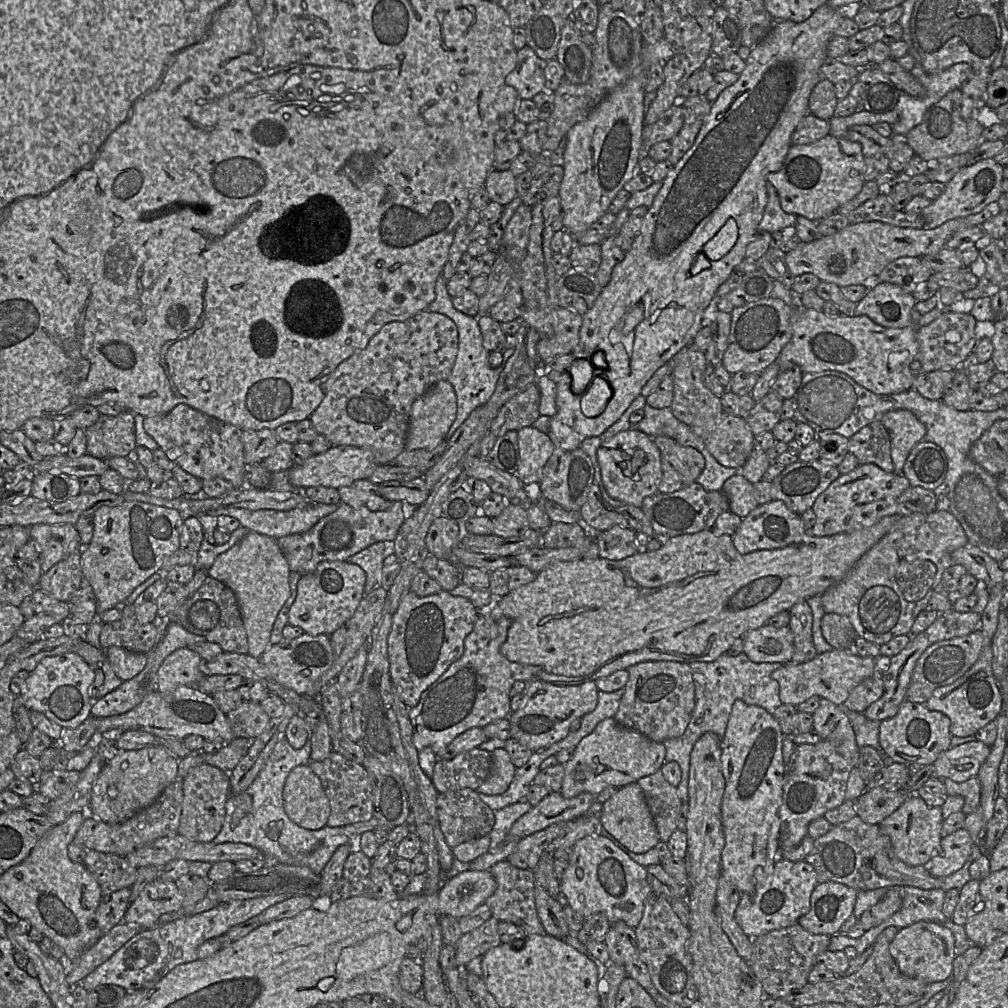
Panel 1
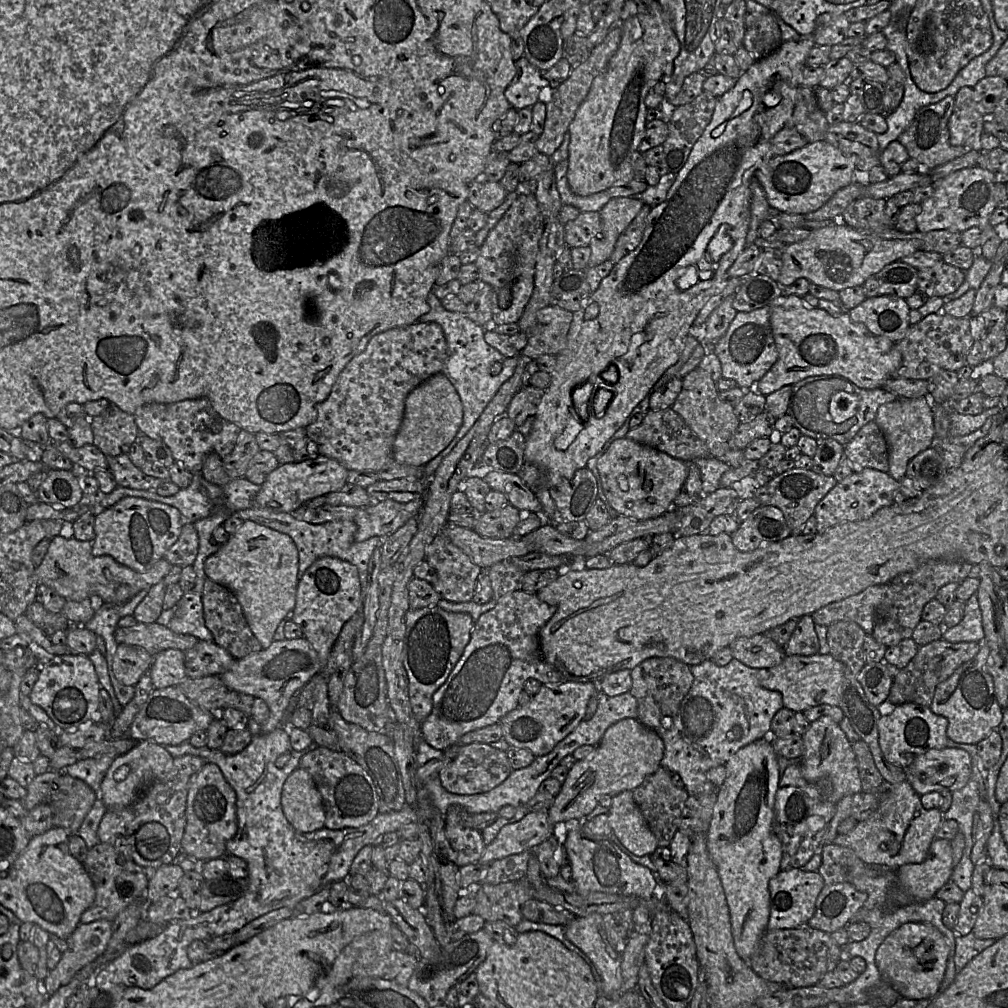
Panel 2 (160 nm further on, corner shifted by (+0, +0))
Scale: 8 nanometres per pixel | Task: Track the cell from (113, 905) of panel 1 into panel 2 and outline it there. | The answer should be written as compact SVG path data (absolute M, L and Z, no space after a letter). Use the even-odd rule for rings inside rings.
M108 920L80 923L67 939L67 949L62 953L60 961L44 978L41 984L44 994L54 994L60 987L68 984L82 968L102 955L111 935L112 922Z

